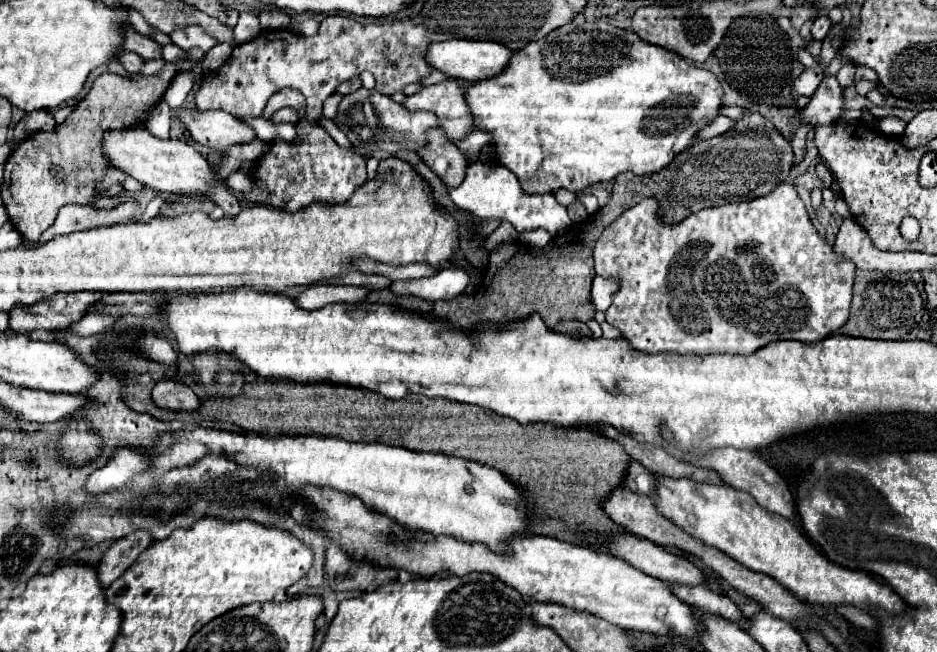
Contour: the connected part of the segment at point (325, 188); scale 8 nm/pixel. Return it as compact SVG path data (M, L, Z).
M298 121L298 135L302 137L298 147L292 147L288 141L276 139L272 149L258 161L254 179L256 187L246 191L248 201L270 203L284 211L296 213L306 209L314 201L324 203L344 203L352 197L354 189L366 181L366 161L360 153L340 147L324 127L318 123Z

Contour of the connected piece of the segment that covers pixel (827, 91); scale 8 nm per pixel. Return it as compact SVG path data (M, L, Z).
M826 77L800 115L804 123L812 123L816 127L820 123L828 125L838 121L844 111L846 111L846 97L842 85L836 81L836 77Z

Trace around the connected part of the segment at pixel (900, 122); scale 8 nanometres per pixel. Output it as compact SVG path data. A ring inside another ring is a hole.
M882 117L878 119L878 127L886 135L902 135L906 129L906 121L900 117Z

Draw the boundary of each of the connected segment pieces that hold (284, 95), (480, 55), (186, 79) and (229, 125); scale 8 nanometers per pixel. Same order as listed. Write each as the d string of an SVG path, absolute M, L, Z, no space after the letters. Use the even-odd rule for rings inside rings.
M282 89L282 91L274 93L270 97L266 109L264 109L266 119L270 119L270 115L276 111L276 105L288 105L288 107L296 105L296 109L302 111L304 109L304 95L300 91L296 91L296 89Z
M450 39L450 41L442 41L442 43L434 43L428 53L426 59L428 63L432 63L434 69L448 73L450 77L462 77L462 79L470 79L470 81L482 81L488 77L496 77L498 73L504 71L504 67L508 67L508 61L512 59L514 51L510 51L508 47L496 43L496 41L468 41L468 39Z
M182 73L182 75L174 77L172 85L170 85L168 91L164 93L166 103L168 103L172 109L182 107L184 99L186 99L186 95L190 93L192 87L194 87L194 73Z
M180 109L180 119L186 131L192 133L194 141L218 151L246 145L256 139L256 131L246 121L224 111L196 113L196 109Z

